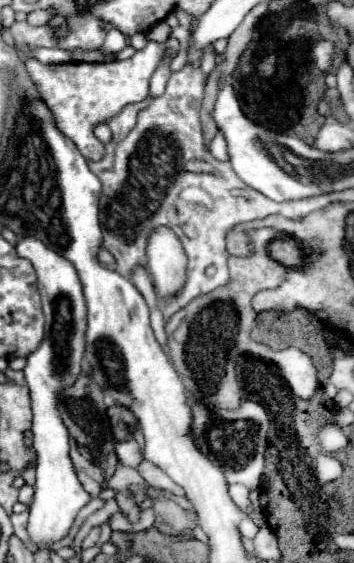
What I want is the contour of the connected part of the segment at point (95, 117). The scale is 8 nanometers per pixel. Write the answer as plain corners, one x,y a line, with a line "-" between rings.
168,37
164,43
148,41
148,45
136,51
134,57
126,61
112,63
58,63
44,65
40,61
28,61
26,69
46,105
56,117
58,129
70,137
80,153
90,161
100,161
104,157
104,145
96,139
94,127
106,123
130,103
144,101
148,97
148,83
164,55
176,57
180,43
176,37

